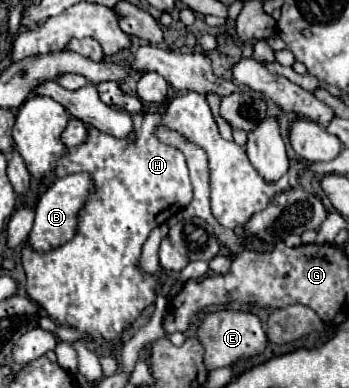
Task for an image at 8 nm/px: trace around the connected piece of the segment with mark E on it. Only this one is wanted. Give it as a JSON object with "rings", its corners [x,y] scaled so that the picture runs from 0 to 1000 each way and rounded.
{"rings":[[[653,799],[590,809],[567,845],[567,876],[590,902],[585,938],[596,954],[670,943],[682,928],[711,928],[722,918],[739,918],[756,907],[768,881],[739,814],[711,804],[653,804]]]}

